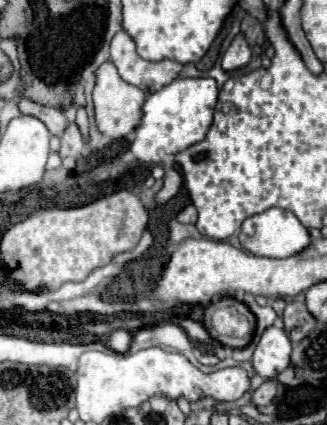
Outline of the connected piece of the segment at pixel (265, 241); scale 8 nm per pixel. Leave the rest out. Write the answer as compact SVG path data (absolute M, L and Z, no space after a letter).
M268 208L262 214L254 214L242 222L242 248L252 252L254 256L266 258L288 258L302 252L310 244L310 234L302 226L302 222L288 210L282 208Z

